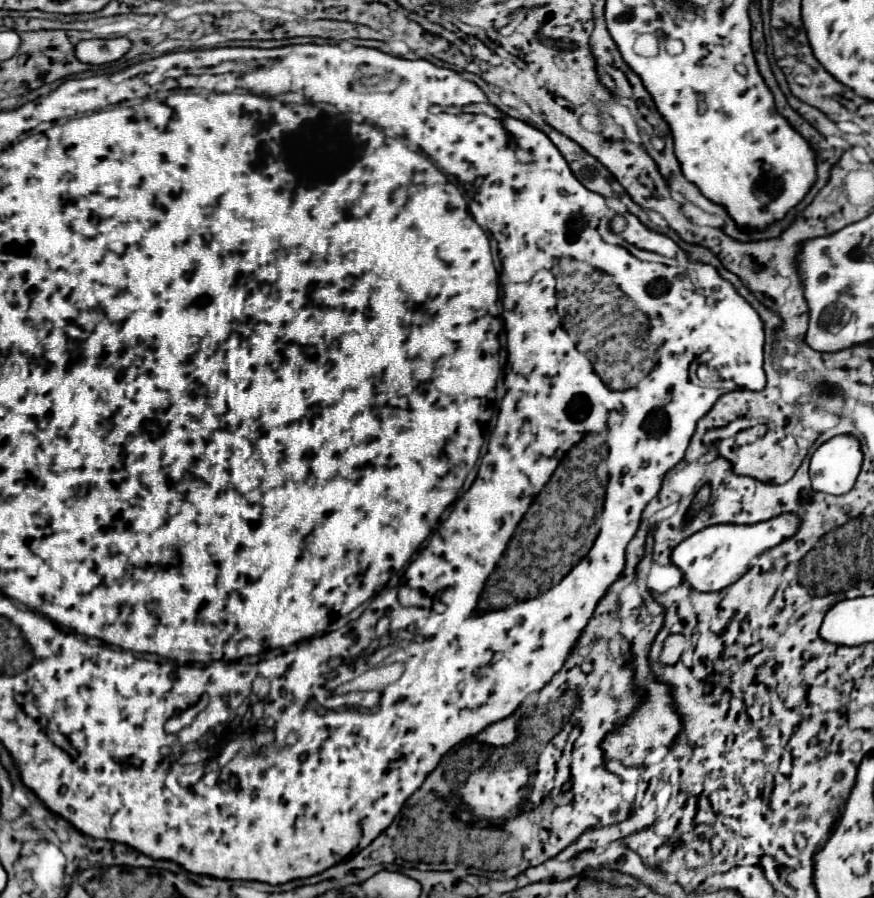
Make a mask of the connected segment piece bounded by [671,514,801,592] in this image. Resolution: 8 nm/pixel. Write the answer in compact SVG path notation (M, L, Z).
M779 514L757 524L715 524L685 538L671 554L671 562L681 568L687 584L699 592L719 592L737 582L753 564L753 560L769 548L799 532L801 518L797 514Z

